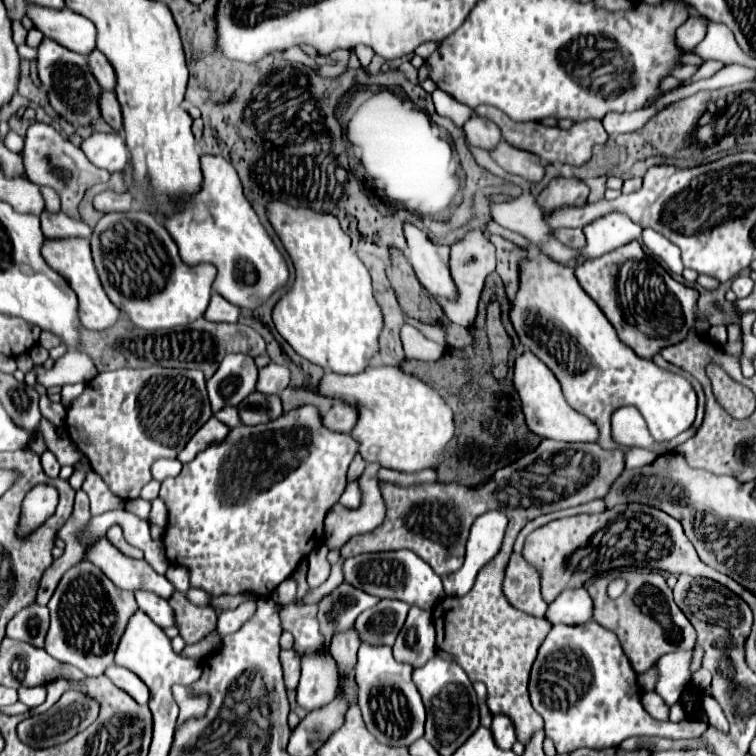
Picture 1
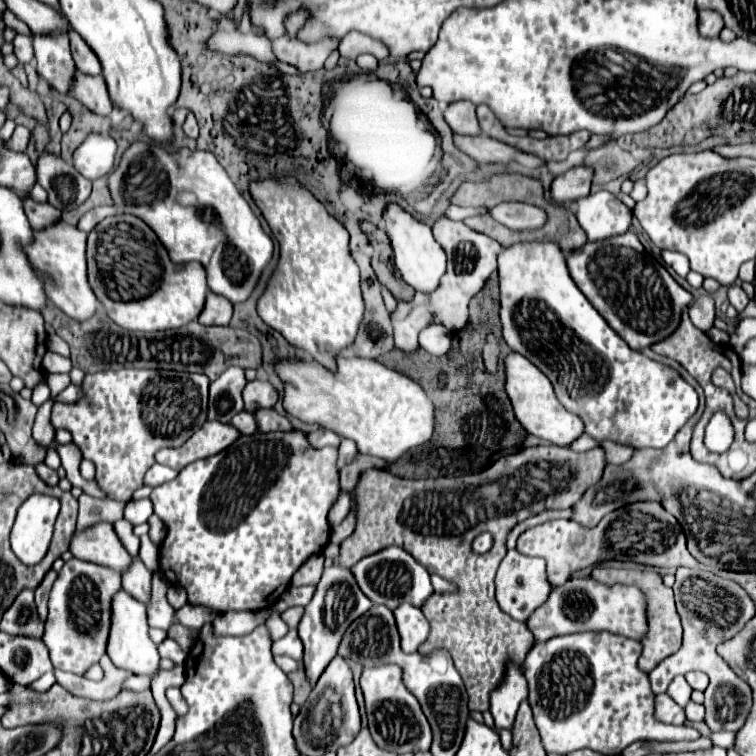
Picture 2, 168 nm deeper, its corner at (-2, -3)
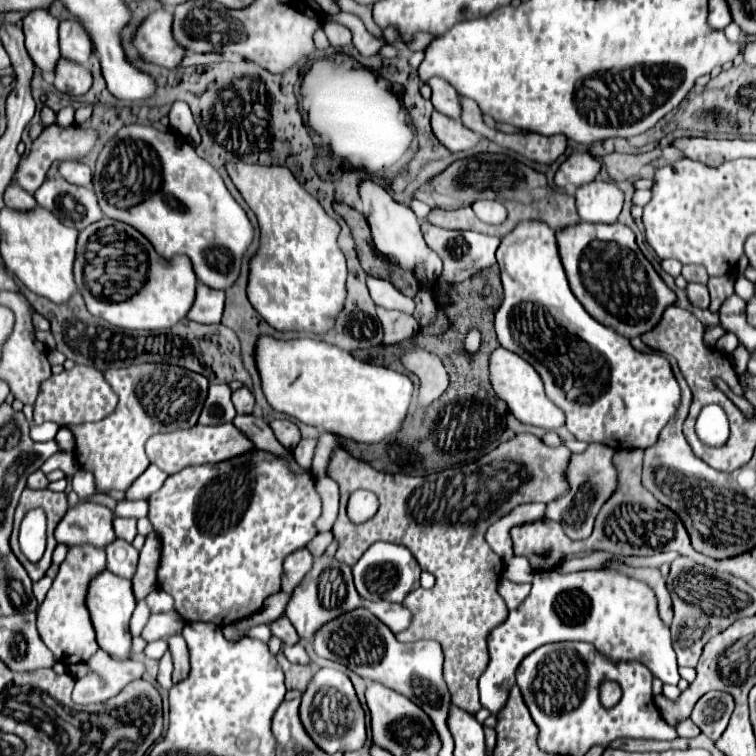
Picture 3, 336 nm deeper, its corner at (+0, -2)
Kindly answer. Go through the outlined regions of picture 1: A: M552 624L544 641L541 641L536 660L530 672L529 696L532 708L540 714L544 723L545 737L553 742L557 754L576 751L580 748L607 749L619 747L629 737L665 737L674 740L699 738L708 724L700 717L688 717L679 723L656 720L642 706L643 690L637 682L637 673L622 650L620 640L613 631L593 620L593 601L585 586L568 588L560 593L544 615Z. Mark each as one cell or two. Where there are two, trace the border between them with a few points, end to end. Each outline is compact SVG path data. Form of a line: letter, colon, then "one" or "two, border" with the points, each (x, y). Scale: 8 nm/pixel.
A: two, border (592, 620), (590, 619), (583, 624), (556, 623), (553, 626)

